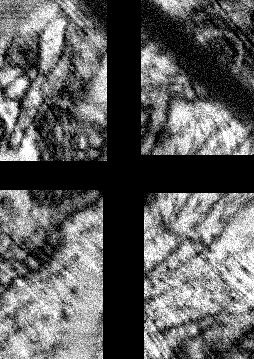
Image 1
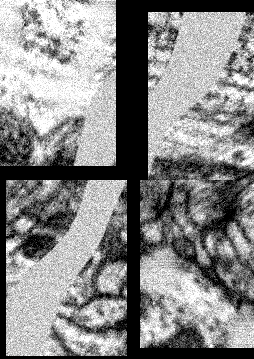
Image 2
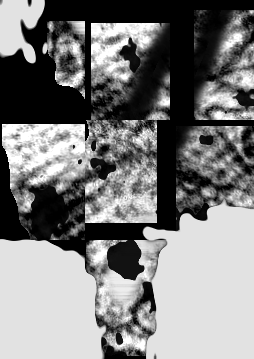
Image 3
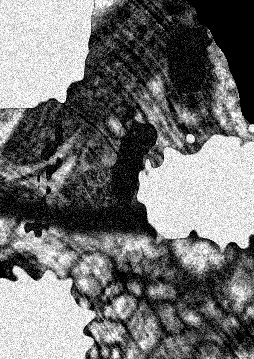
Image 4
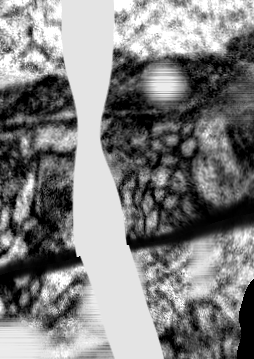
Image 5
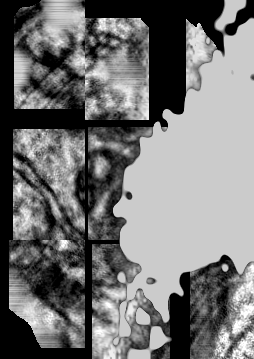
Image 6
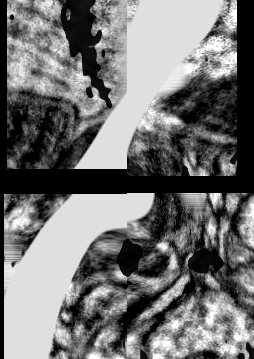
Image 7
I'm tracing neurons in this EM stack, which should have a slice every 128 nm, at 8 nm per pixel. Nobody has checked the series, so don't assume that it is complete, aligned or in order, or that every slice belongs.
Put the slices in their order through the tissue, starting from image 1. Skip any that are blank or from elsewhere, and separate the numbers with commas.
1, 5, 4, 6, 7, 2, 3

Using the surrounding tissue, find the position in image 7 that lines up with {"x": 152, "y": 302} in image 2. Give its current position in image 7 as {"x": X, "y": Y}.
{"x": 163, "y": 328}

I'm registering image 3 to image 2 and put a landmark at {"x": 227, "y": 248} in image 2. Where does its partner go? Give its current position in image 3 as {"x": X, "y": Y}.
{"x": 242, "y": 174}

